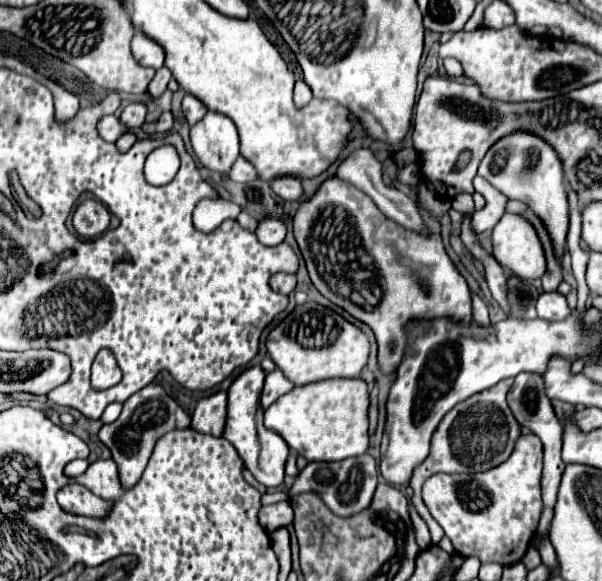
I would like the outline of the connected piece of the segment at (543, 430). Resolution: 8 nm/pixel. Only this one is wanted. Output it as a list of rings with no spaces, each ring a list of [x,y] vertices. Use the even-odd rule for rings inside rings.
[[[518,374],[514,378],[514,384],[508,392],[508,404],[516,416],[516,420],[520,422],[520,426],[530,428],[544,444],[544,478],[542,478],[542,498],[544,498],[544,512],[540,518],[540,526],[538,532],[546,532],[550,526],[550,520],[554,516],[554,502],[556,502],[556,494],[558,494],[558,486],[560,486],[560,476],[562,470],[566,468],[566,464],[560,458],[560,450],[562,450],[562,422],[556,418],[554,408],[548,400],[548,396],[544,394],[544,382],[538,374]]]

